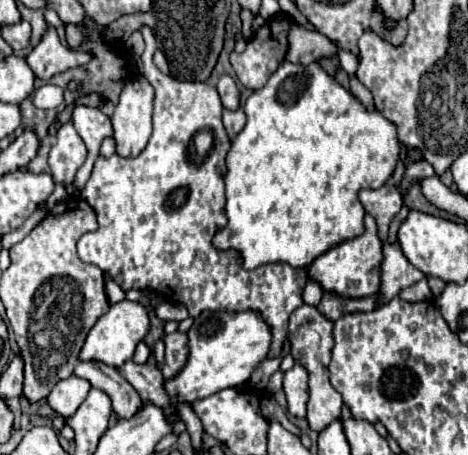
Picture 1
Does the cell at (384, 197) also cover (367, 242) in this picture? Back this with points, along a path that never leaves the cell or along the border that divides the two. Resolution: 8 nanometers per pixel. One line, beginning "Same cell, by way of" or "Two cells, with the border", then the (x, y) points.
Two cells, with the border (365, 214), (372, 215), (372, 217), (374, 217), (374, 219), (376, 220), (378, 237), (383, 242)

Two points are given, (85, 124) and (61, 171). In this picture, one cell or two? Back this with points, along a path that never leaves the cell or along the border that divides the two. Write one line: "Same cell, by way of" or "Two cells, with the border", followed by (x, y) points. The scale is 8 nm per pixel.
Two cells, with the border (71, 122), (74, 124), (76, 131), (80, 134), (88, 150), (87, 159), (78, 169), (73, 184)

